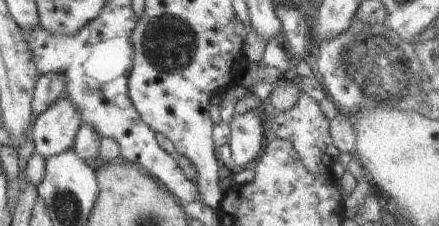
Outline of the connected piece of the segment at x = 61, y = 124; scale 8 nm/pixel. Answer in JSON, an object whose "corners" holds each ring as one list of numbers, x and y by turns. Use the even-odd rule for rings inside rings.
{"corners":[[65,94,59,96,55,104,51,104,43,114,34,119,35,154,39,154,43,160,49,160,51,156,73,148,76,132,81,124,81,116,71,100]]}

